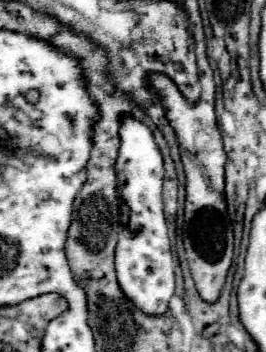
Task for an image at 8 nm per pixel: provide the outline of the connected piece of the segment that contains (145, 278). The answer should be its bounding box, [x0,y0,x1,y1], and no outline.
[115,114,174,316]

